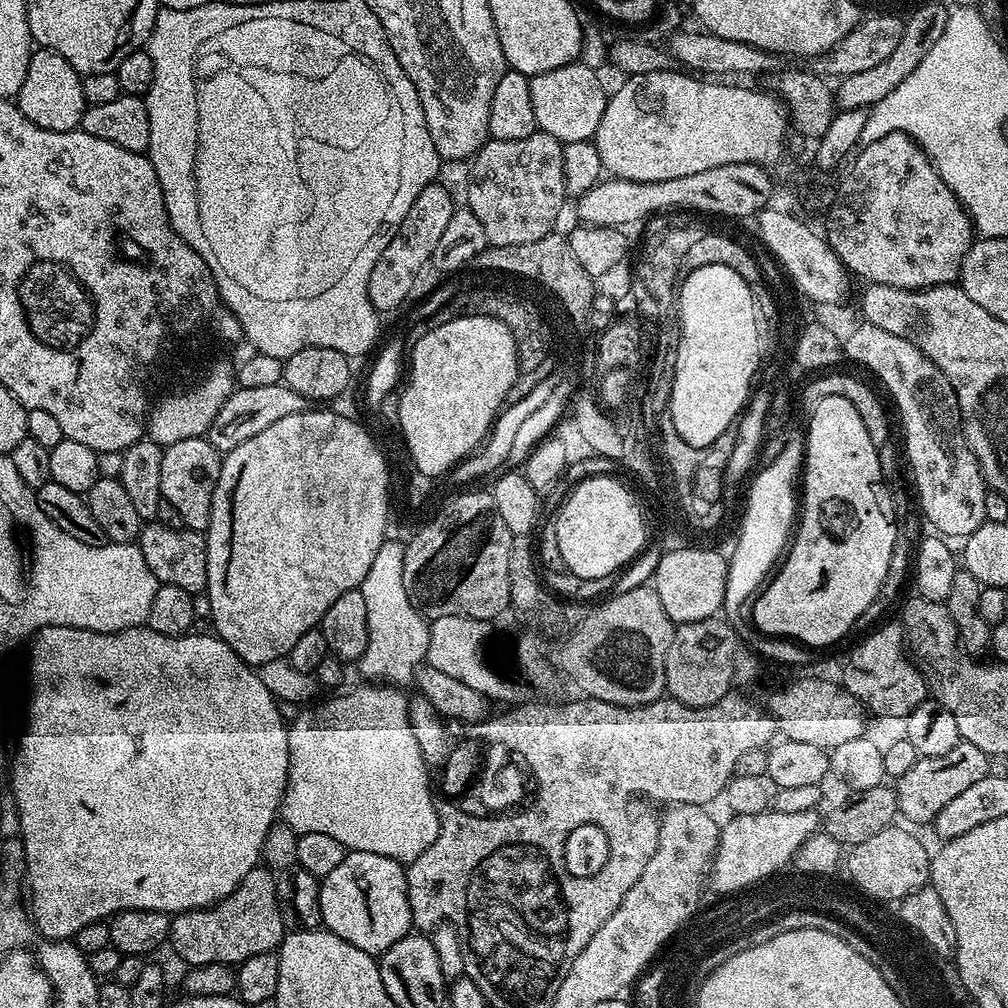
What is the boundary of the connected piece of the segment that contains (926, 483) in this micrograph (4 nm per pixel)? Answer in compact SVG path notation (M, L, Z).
M867 322L860 325L843 341L843 355L849 360L857 360L865 364L882 383L888 387L890 395L896 399L896 408L900 411L900 420L904 423L904 448L908 451L908 460L912 463L912 476L916 479L916 492L920 495L919 511L933 524L941 537L960 536L966 538L978 530L978 526L986 523L986 485L980 472L981 461L977 460L967 440L964 438L960 423L960 411L956 405L956 395L942 370L918 350L906 338L898 338L898 334L886 334L886 330L878 330L878 326Z

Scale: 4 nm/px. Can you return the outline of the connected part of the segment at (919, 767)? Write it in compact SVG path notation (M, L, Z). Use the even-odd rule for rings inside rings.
M961 742L947 754L921 756L914 762L914 766L910 766L910 770L906 770L906 774L895 777L894 789L899 815L904 815L916 824L931 825L942 806L949 805L958 794L962 794L962 790L989 774L988 756L976 744Z

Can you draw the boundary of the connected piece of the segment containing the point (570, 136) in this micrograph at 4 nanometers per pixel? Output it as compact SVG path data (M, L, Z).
M581 62L555 68L543 76L531 77L530 102L534 105L537 129L552 135L562 145L592 140L598 130L598 122L602 122L609 98L600 77L599 71Z

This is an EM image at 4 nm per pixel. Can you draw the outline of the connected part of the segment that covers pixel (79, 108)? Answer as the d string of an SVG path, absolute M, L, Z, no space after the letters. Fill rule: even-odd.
M33 51L28 60L26 78L14 97L14 103L23 116L30 118L30 122L46 130L71 132L79 129L80 119L86 107L82 94L81 73L76 72L74 66L70 66L70 62L66 62L66 58L62 58L57 52Z

